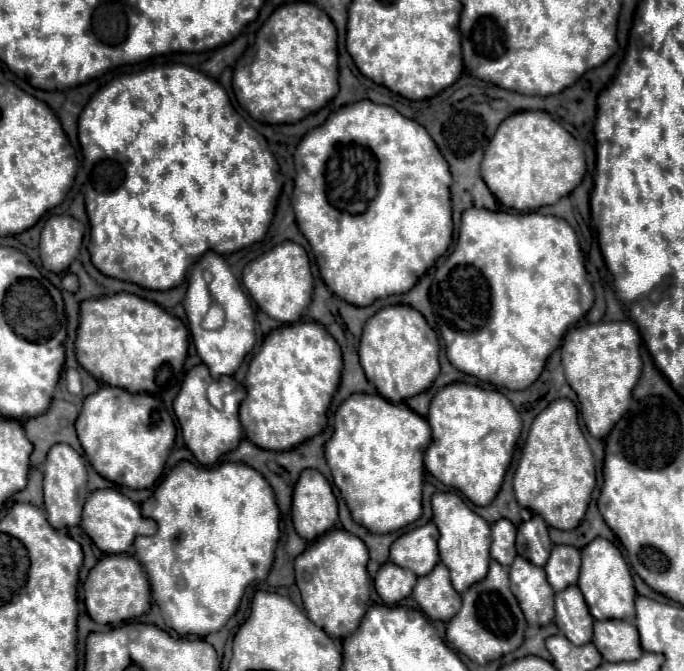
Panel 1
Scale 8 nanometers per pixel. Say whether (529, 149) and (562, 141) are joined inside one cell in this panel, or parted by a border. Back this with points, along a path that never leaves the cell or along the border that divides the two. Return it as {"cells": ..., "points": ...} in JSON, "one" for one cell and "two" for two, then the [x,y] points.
{"cells":"one","points":[[548,155]]}

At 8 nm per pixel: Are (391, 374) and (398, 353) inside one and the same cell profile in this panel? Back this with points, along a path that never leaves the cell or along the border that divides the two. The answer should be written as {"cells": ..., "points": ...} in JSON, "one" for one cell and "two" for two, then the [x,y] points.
{"cells":"one","points":[[398,360]]}

